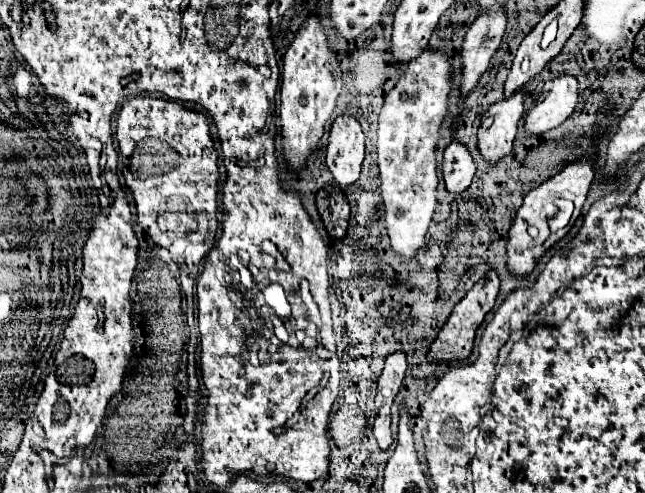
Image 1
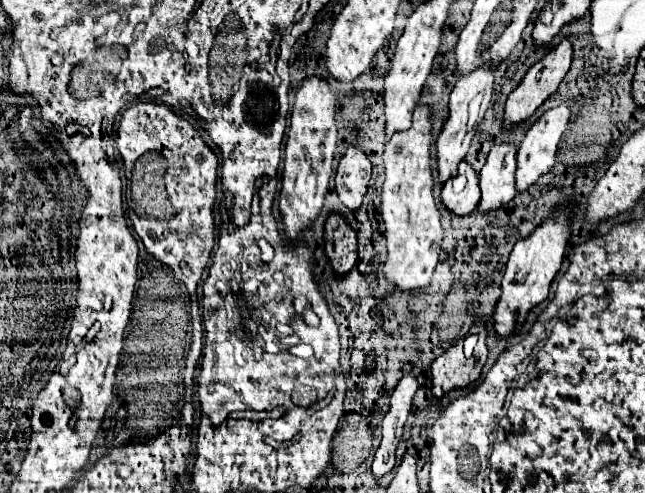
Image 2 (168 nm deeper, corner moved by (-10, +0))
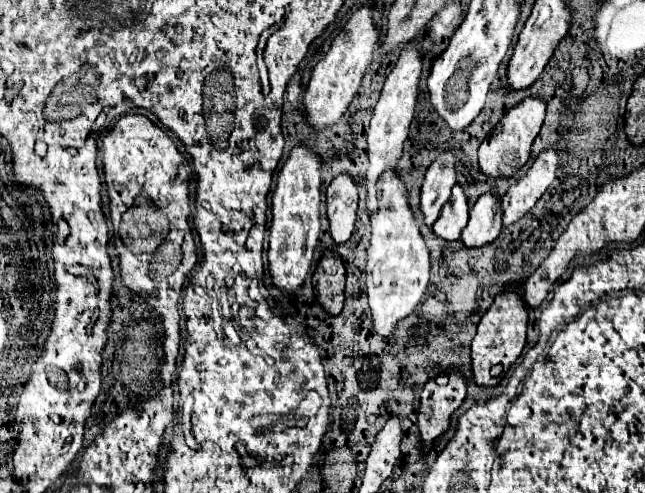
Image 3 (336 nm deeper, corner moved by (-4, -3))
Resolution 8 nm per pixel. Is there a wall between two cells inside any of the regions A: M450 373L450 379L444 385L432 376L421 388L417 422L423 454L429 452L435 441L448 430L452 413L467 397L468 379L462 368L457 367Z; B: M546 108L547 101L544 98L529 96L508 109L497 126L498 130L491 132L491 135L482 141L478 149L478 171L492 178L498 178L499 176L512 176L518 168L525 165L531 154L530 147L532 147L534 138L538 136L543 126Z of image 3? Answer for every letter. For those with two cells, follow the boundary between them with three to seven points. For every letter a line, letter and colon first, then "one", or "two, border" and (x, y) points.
A: one
B: one

